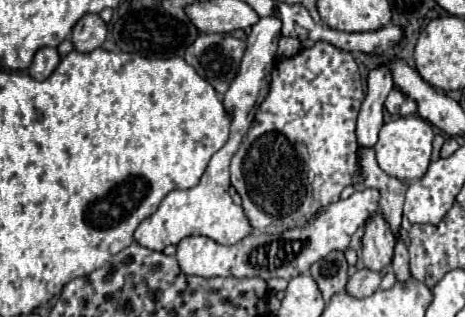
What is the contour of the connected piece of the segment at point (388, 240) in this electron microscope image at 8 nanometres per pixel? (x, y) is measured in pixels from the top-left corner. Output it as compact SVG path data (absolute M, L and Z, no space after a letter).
M374 215L362 237L362 261L370 271L384 271L394 253L394 235L380 215Z

